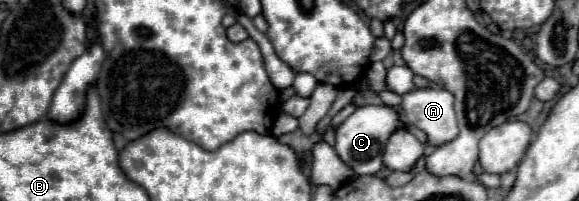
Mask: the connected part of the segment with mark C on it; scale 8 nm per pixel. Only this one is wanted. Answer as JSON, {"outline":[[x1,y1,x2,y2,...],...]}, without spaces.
{"outline":[[366,104,366,106,358,106,354,110,354,114,350,118,346,118,342,122,342,126,336,130,336,152,338,156,358,174,376,174,384,164,382,164,382,156,384,156,384,148,390,140,390,136,400,128,400,126,408,126,406,122,402,122,400,114,392,108,392,106,374,106,374,104]]}

